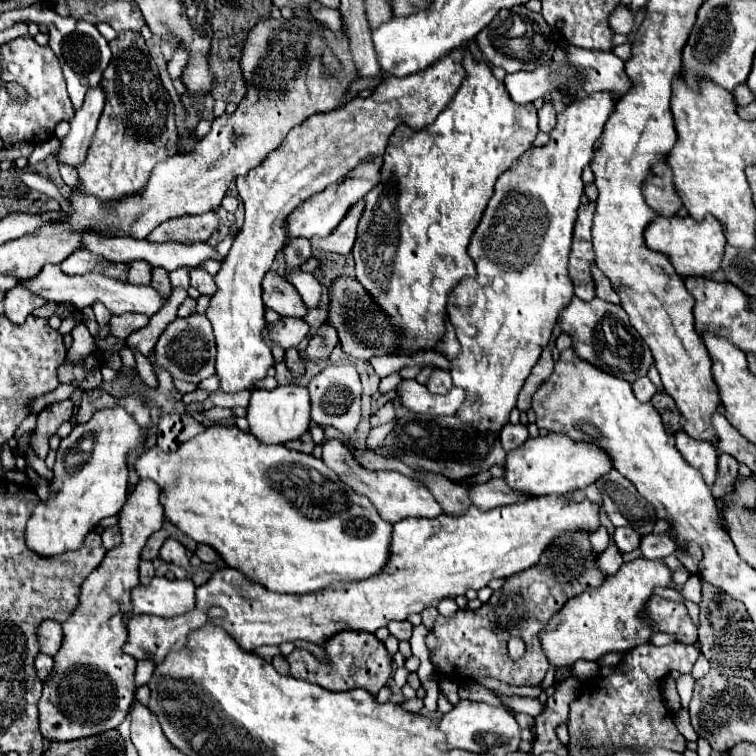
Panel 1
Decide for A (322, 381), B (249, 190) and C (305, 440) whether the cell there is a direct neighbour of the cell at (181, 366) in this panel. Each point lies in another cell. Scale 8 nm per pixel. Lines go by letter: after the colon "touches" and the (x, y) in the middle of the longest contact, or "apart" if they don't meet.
A: apart
B: touches (214, 340)
C: apart

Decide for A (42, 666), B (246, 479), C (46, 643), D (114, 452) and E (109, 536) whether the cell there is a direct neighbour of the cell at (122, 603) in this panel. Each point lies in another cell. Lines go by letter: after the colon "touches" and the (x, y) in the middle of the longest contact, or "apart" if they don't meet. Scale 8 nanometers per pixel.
A: touches (51, 670)
B: touches (159, 494)
C: touches (61, 640)
D: touches (123, 504)
E: touches (120, 539)

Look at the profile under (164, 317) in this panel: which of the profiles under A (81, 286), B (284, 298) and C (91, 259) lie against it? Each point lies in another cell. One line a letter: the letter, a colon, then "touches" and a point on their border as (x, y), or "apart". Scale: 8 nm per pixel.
A: touches (160, 309)
B: apart
C: apart

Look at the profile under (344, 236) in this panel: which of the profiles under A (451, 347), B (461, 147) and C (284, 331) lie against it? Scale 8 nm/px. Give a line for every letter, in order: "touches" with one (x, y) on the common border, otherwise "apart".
A: apart
B: touches (357, 225)
C: apart

